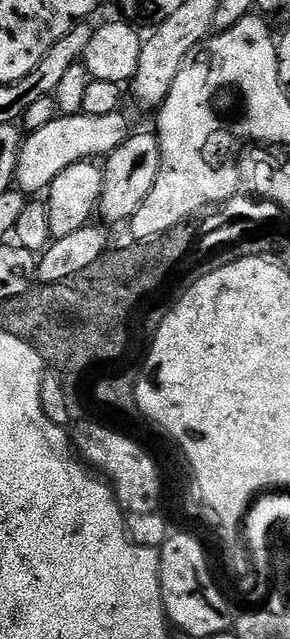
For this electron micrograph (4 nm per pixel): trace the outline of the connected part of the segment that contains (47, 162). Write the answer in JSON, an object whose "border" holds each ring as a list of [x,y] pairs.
{"border":[[[125,112],[108,114],[107,116],[91,116],[87,113],[59,116],[46,124],[44,128],[32,131],[22,141],[17,165],[16,189],[26,196],[37,196],[40,192],[48,191],[49,185],[71,164],[87,162],[107,156],[119,144],[129,139],[131,127]]]}

